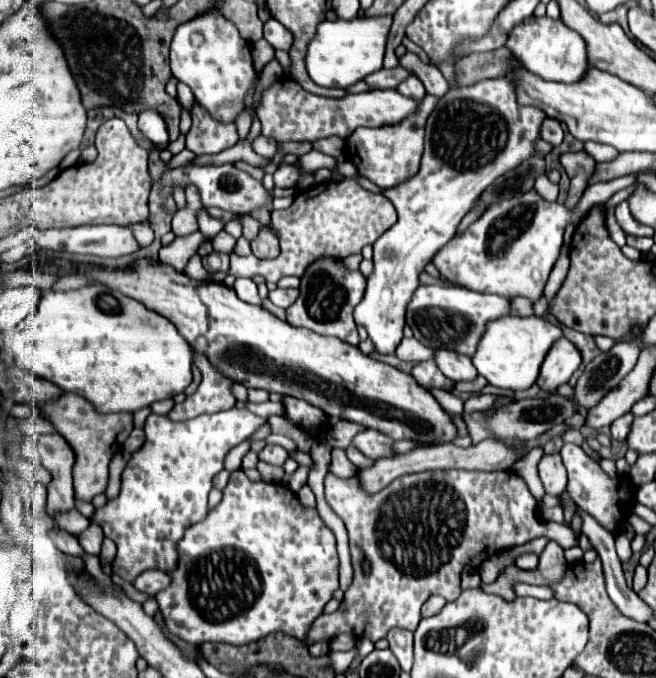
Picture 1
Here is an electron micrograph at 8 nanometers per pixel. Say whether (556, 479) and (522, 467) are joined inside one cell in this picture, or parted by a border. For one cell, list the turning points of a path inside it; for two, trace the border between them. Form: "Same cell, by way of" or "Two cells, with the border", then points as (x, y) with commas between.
Two cells, with the border (545, 453), (537, 465), (537, 471), (539, 477), (541, 478), (542, 484), (544, 485), (545, 493)

